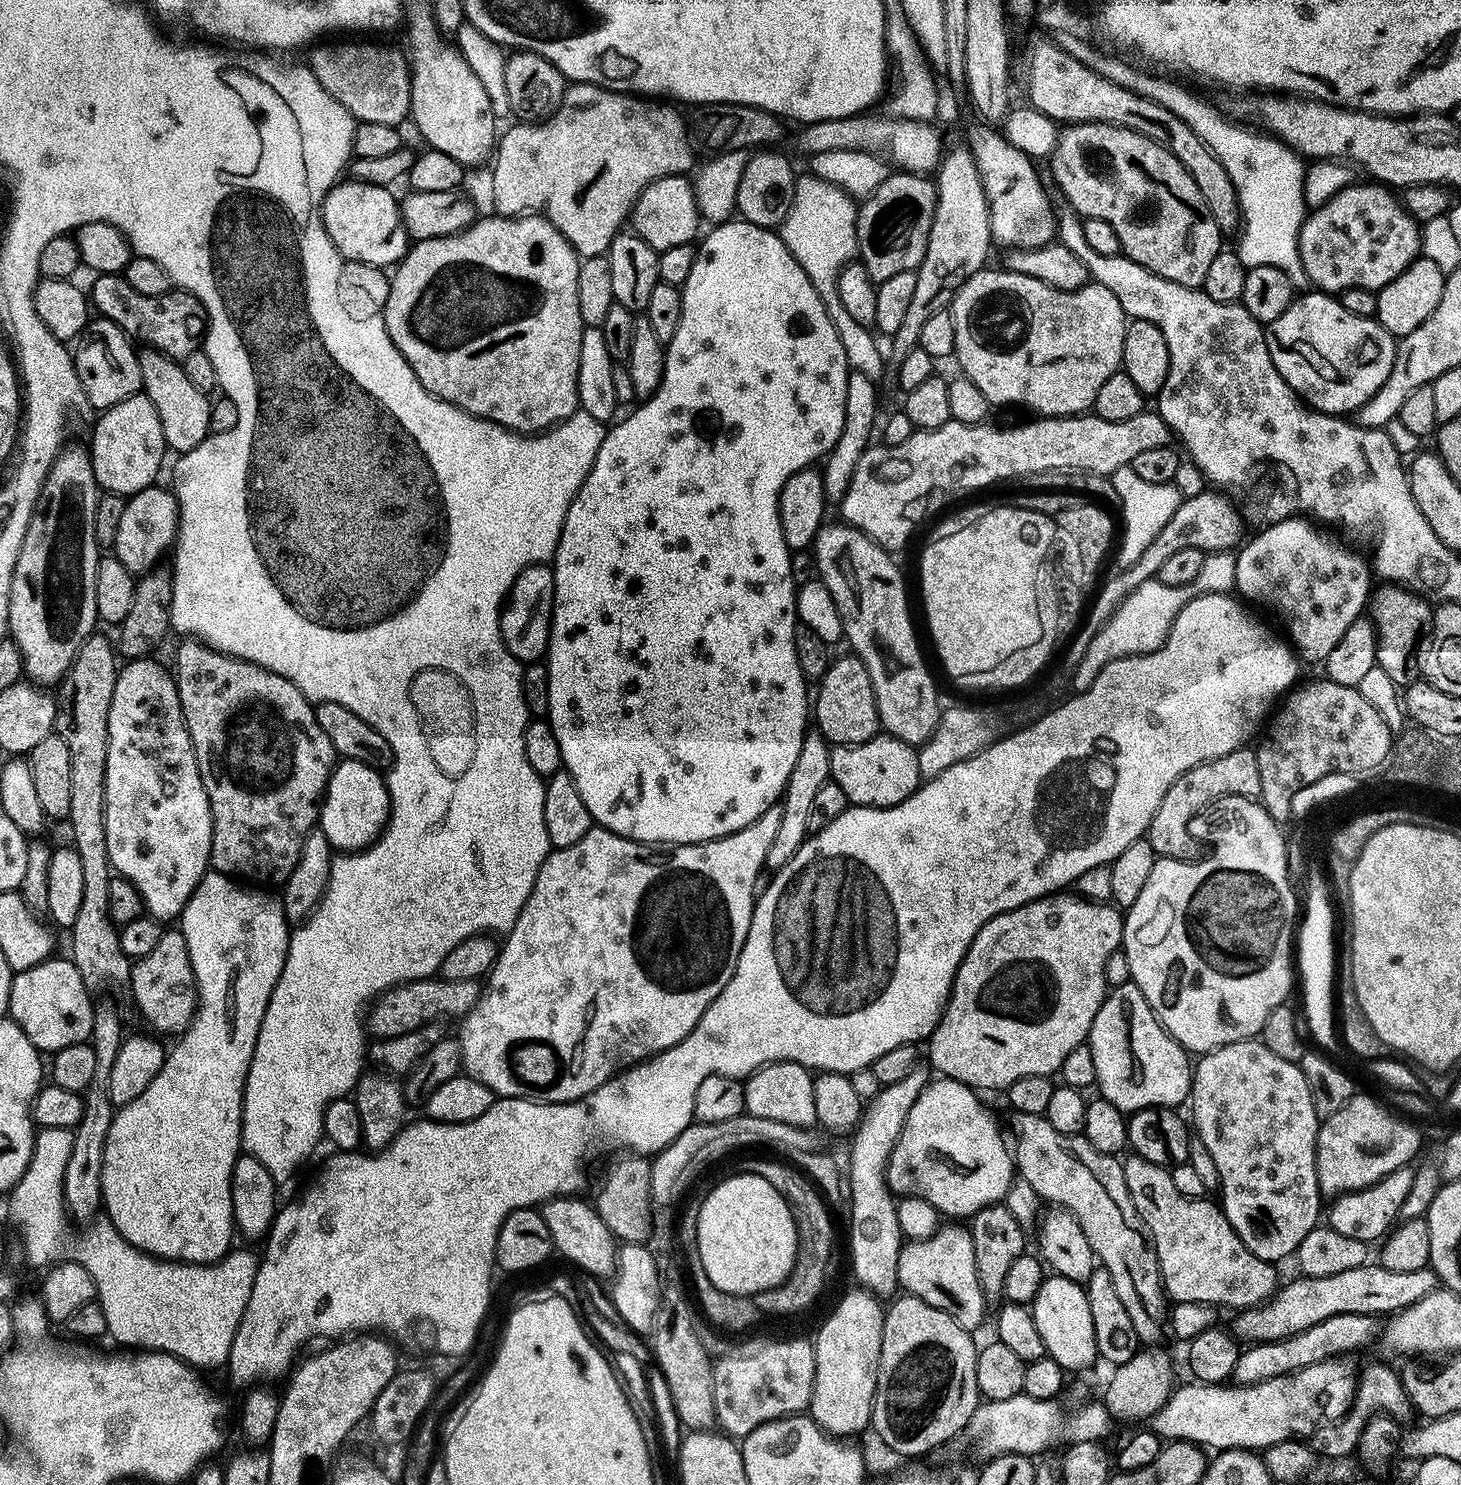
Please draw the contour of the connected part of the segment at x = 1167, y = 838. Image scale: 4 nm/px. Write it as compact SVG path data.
M1245 746L1234 750L1230 754L1222 754L1222 758L1214 758L1186 770L1172 783L1170 790L1166 790L1166 798L1162 798L1162 806L1154 814L1150 822L1146 838L1150 846L1156 851L1157 857L1164 858L1172 852L1172 844L1176 844L1188 831L1188 823L1207 804L1213 804L1223 796L1259 797L1262 778L1258 775L1258 758L1256 749Z

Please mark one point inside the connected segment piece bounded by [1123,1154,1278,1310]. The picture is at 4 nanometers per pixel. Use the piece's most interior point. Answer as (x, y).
(1201, 1260)

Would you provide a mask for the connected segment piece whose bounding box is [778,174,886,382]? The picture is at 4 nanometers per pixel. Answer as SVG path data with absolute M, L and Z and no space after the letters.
M807 174L796 181L796 193L792 199L786 218L778 225L780 241L794 254L794 258L806 270L814 290L822 298L834 326L838 330L838 338L842 338L842 350L846 350L848 367L861 371L872 381L879 381L884 372L886 356L880 353L873 333L869 329L858 326L854 318L842 306L842 298L838 298L838 274L857 255L856 214L858 204L855 199L837 184L823 180L821 176Z

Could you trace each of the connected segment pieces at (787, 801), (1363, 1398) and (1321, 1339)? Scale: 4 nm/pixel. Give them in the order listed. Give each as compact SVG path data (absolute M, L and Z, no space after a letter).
M812 730L807 733L802 742L802 750L798 750L798 759L794 762L794 770L790 770L790 778L787 786L784 787L782 803L779 805L780 817L776 820L776 829L772 832L772 841L768 844L768 849L762 852L764 857L764 868L775 870L786 866L790 858L802 846L802 842L810 835L808 823L812 820L812 807L816 804L816 799L820 796L820 791L824 788L824 783L829 783L832 771L830 770L830 758L832 748L827 740L820 735L819 731Z
M1370 1362L1361 1370L1348 1419L1340 1421L1336 1426L1328 1424L1317 1427L1310 1438L1312 1450L1321 1457L1344 1458L1348 1455L1351 1457L1357 1451L1365 1423L1373 1414L1387 1414L1400 1422L1414 1414L1412 1402L1401 1384L1399 1373L1382 1362Z
M1358 1314L1331 1316L1326 1318L1326 1322L1318 1322L1318 1326L1310 1326L1310 1330L1287 1336L1285 1340L1249 1343L1241 1351L1238 1362L1234 1362L1230 1380L1233 1385L1247 1386L1300 1372L1312 1364L1321 1364L1324 1360L1337 1357L1340 1354L1338 1352L1350 1352L1354 1348L1370 1343L1375 1334L1377 1337L1378 1320L1375 1316L1359 1316Z

